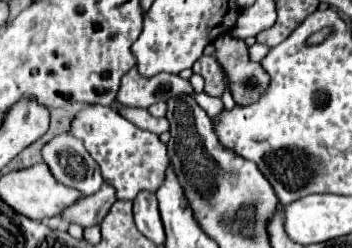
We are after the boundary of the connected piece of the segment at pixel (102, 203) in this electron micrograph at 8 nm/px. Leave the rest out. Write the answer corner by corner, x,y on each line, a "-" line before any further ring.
102,184
102,188
96,194
86,196
74,206
70,206
68,210
64,210
62,220
66,224
80,224
82,228
98,226
114,202
116,202
114,188
110,188
108,184

